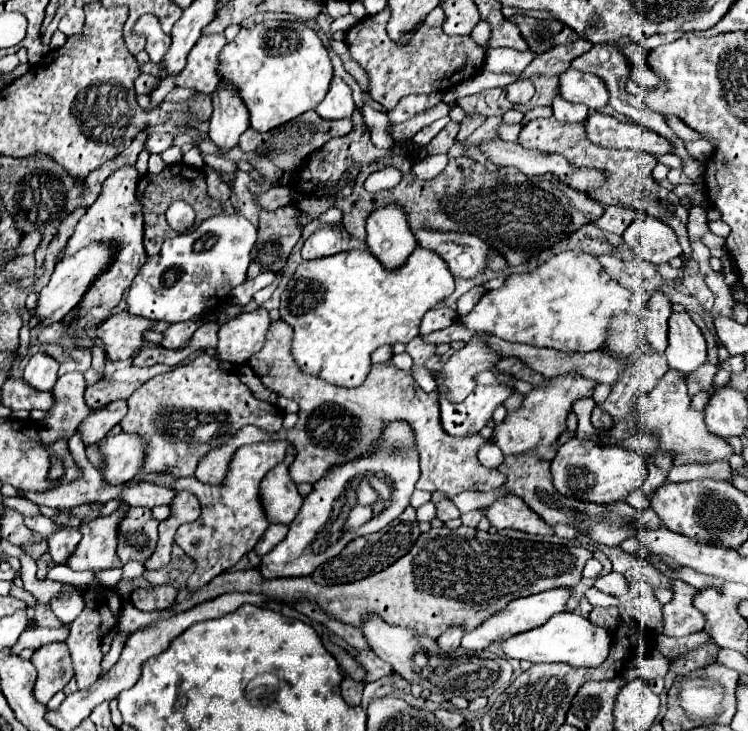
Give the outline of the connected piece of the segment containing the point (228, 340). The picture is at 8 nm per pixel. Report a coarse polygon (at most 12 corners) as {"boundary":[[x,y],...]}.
{"boundary":[[264,308],[228,320],[214,348],[220,362],[244,364],[264,344]]}

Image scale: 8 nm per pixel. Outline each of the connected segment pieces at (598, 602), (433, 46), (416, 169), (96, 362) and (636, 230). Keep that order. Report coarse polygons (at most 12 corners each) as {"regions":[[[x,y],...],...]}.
{"regions":[[[596,588],[586,590],[592,606],[620,606],[620,600]],[[390,14],[346,32],[370,76],[370,98],[392,110],[408,94],[444,92],[482,70],[470,36],[420,26],[406,46]],[[426,156],[412,166],[418,180],[436,178],[448,164],[448,156]],[[93,345],[92,368],[98,374],[104,374],[106,366],[104,351]],[[646,216],[622,234],[646,262],[666,264],[682,254],[676,234]]]}

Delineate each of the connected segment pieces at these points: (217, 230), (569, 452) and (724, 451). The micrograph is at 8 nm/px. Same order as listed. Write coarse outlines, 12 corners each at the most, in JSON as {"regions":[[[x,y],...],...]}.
{"regions":[[[208,218],[148,256],[124,312],[174,324],[246,280],[256,226]],[[580,438],[552,460],[556,490],[608,504],[640,488],[648,468],[620,446]],[[668,370],[648,394],[646,432],[674,464],[714,462],[732,446],[690,412],[686,374]]]}

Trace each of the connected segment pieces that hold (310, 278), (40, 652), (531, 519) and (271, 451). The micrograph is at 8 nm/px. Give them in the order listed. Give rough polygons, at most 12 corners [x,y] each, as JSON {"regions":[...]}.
{"regions":[[[418,246],[302,262],[280,320],[304,374],[356,388],[454,292]],[[64,642],[40,646],[30,662],[38,678],[40,704],[60,692],[74,676]],[[520,496],[496,500],[484,516],[498,530],[552,534]],[[282,440],[242,446],[222,482],[154,484],[202,504],[174,542],[196,562],[190,590],[236,566],[268,528],[260,480],[284,460]]]}

